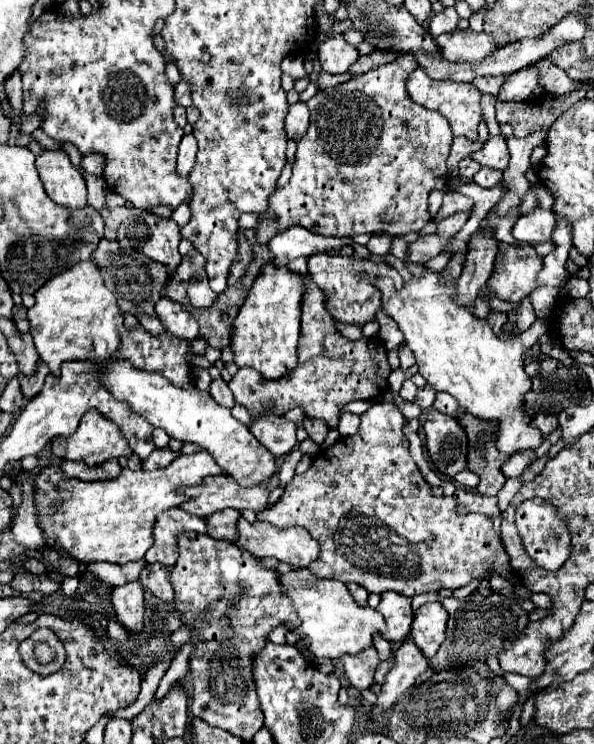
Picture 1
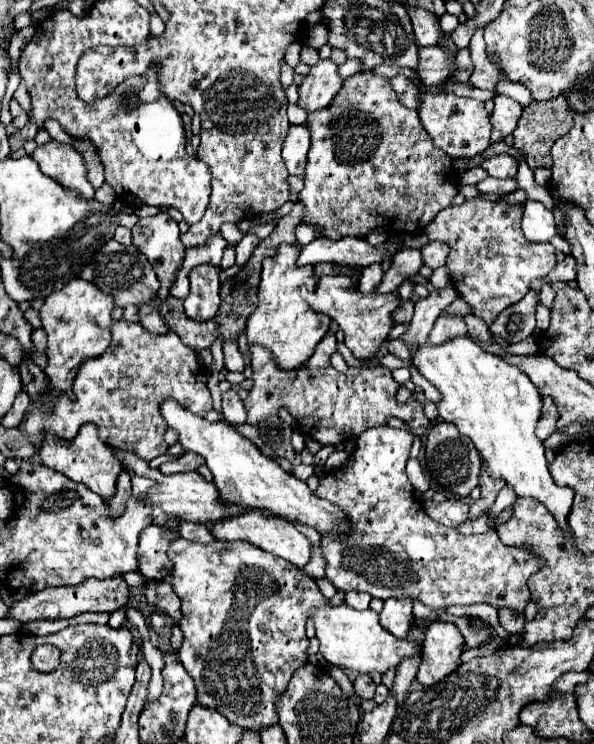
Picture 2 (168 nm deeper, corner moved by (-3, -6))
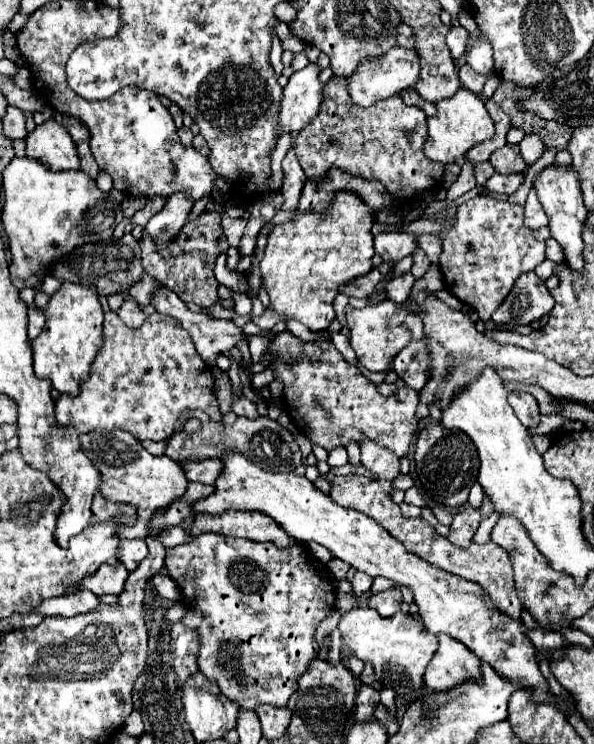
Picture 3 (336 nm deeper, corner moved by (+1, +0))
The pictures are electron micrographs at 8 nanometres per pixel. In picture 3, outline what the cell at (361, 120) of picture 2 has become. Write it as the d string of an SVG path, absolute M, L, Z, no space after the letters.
M331 77L329 83L323 85L323 103L319 107L319 113L295 137L293 149L301 163L301 169L309 179L319 179L327 173L331 165L337 165L339 169L351 175L359 175L365 179L381 179L385 189L391 195L395 195L399 201L417 201L421 193L437 187L443 175L443 165L439 165L437 161L427 161L427 157L423 157L421 149L425 139L427 139L427 121L425 121L425 113L419 107L405 105L399 95L377 101L371 107L359 107L351 101L347 93L347 79Z

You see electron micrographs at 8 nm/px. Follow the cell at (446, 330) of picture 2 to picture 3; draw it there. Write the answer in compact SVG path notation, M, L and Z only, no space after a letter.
M421 339L401 349L401 353L393 361L393 371L399 375L399 379L405 381L405 385L413 387L415 391L421 391L427 383L427 365L427 341Z

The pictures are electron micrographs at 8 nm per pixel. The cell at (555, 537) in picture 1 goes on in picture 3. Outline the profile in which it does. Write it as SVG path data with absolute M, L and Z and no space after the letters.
M363 441L361 445L361 463L371 469L377 475L377 481L361 477L361 475L349 475L349 477L333 477L333 491L331 497L335 503L343 507L351 507L359 513L365 513L367 517L375 519L379 525L383 525L395 539L399 539L407 549L411 549L415 555L423 557L427 563L445 569L453 575L459 575L463 579L475 581L483 587L487 597L507 613L509 617L519 619L521 615L521 601L517 597L517 589L513 585L513 569L511 569L511 559L507 557L505 549L499 549L493 541L487 545L475 545L471 543L467 549L459 549L455 545L449 545L449 541L441 535L435 533L435 529L421 517L407 519L401 515L399 505L395 505L389 497L389 491L393 489L393 479L399 475L399 457L391 449L383 449L379 445L371 445L371 441Z

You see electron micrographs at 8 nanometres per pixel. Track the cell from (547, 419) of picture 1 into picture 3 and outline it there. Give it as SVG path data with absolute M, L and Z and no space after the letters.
M513 391L509 393L509 405L513 407L515 415L519 417L519 421L525 425L525 427L537 427L539 425L539 405L535 401L533 395L529 393L523 393L523 391Z

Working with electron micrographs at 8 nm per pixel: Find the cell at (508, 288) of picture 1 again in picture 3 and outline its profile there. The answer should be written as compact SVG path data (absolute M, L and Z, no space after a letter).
M481 195L481 197L475 197L467 203L463 203L457 209L457 221L443 239L443 253L439 259L439 267L443 273L445 285L449 283L447 289L451 289L451 293L457 299L471 305L477 311L479 319L491 321L491 315L503 303L503 299L509 295L515 279L521 273L533 271L543 261L545 261L545 243L537 241L533 237L533 231L523 225L523 207L513 205L509 201L499 201L499 199Z

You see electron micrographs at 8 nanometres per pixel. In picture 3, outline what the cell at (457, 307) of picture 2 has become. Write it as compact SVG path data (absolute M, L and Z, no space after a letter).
M389 299L381 301L379 305L363 307L363 309L347 307L347 327L351 331L351 347L357 353L359 363L373 373L387 371L393 357L409 341L419 341L423 337L423 323L419 321L419 317Z

